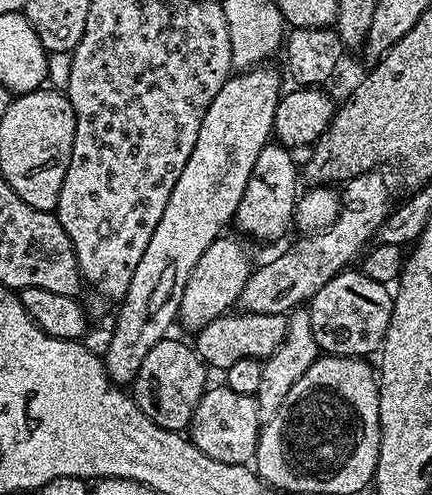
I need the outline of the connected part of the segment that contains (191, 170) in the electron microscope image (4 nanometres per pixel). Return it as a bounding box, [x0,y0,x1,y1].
[104,65,284,385]

